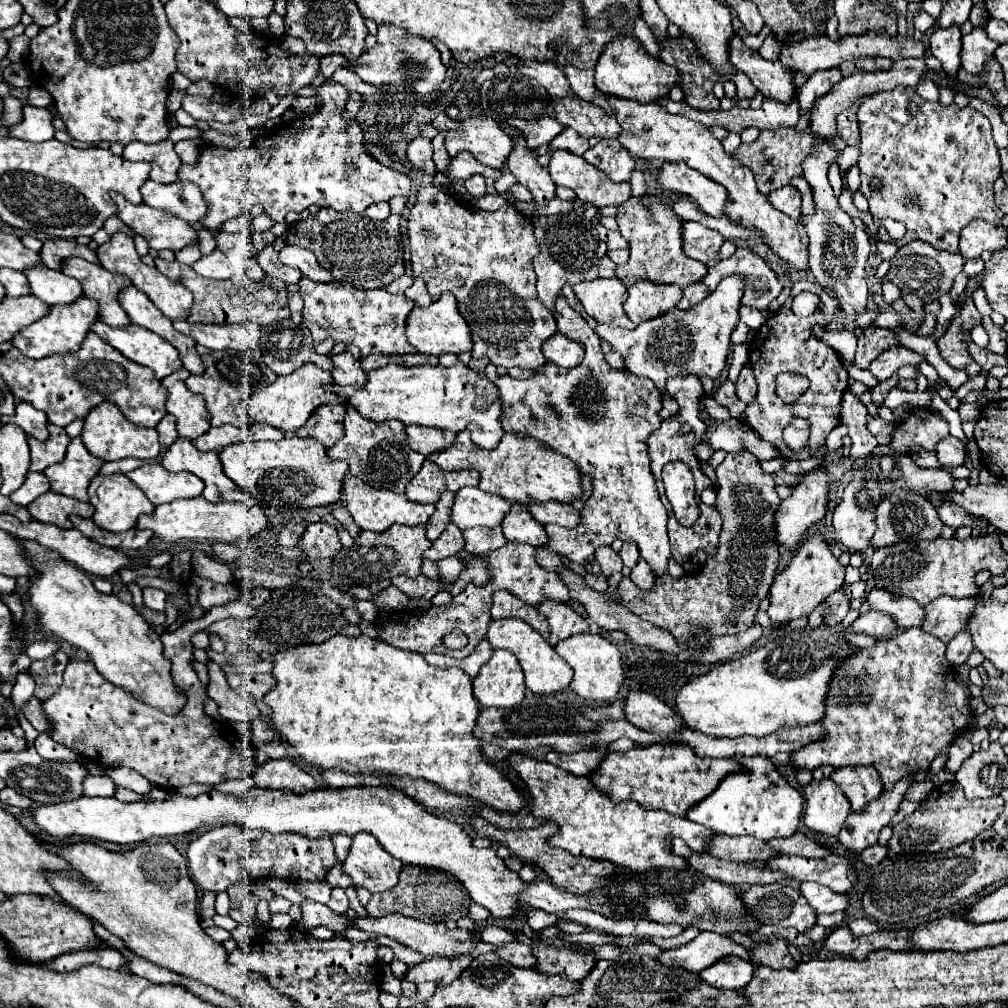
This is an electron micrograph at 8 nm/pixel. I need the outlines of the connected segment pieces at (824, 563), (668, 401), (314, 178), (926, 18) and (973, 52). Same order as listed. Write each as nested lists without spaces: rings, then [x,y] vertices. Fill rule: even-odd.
[[[822,534],[808,536],[792,556],[790,564],[774,578],[770,588],[770,608],[768,616],[774,624],[782,624],[794,620],[798,616],[808,616],[826,596],[840,588],[844,582],[844,568],[838,558],[830,552]]]
[[[664,394],[664,406],[662,406],[662,410],[660,410],[660,414],[662,414],[660,418],[662,418],[662,420],[668,420],[668,418],[676,416],[678,410],[680,410],[678,402],[676,402],[670,394]]]
[[[326,80],[318,88],[316,96],[322,98],[324,104],[314,116],[302,116],[302,118],[296,118],[296,122],[280,124],[270,134],[258,138],[256,144],[252,144],[250,148],[228,150],[228,148],[206,146],[202,150],[196,166],[182,164],[178,180],[196,184],[208,202],[208,214],[204,216],[202,226],[216,230],[226,220],[232,220],[240,214],[248,214],[254,204],[262,204],[266,214],[274,222],[284,222],[288,212],[302,212],[310,204],[332,208],[339,213],[350,211],[363,214],[364,210],[372,204],[378,204],[382,200],[392,200],[394,196],[408,196],[410,194],[410,188],[412,188],[410,178],[406,174],[400,174],[400,172],[390,170],[390,168],[382,166],[380,162],[376,162],[364,150],[364,144],[362,144],[364,134],[360,130],[360,124],[356,120],[348,122],[342,118],[340,108],[344,108],[344,104],[348,100],[346,88],[332,82],[332,80]]]
[[[920,10],[914,18],[914,28],[920,30],[920,32],[926,32],[928,28],[932,28],[936,24],[936,18],[932,18],[926,10]]]
[[[974,28],[970,34],[962,36],[962,68],[970,74],[978,74],[984,68],[984,62],[992,58],[998,44],[988,38],[988,34],[980,28]]]

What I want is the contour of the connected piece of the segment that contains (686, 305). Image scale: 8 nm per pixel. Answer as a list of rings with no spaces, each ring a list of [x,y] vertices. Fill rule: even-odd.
[[[698,282],[698,284],[692,284],[692,286],[688,286],[688,288],[684,288],[684,296],[682,296],[682,300],[680,300],[680,310],[690,310],[692,306],[696,306],[698,302],[702,302],[706,296],[710,294],[710,290],[702,284],[702,282]]]

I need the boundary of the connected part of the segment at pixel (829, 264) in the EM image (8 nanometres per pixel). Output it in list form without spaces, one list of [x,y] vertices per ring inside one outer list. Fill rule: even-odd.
[[[816,136],[814,150],[808,154],[808,158],[802,162],[804,178],[814,190],[814,214],[802,216],[800,222],[806,228],[808,234],[808,264],[812,270],[812,276],[816,278],[818,286],[824,286],[830,290],[838,302],[840,308],[848,314],[860,314],[866,312],[866,300],[868,300],[868,286],[864,278],[864,266],[870,256],[870,240],[868,234],[854,226],[852,218],[838,206],[838,196],[834,194],[830,182],[828,182],[828,168],[838,156],[832,138],[820,138]]]

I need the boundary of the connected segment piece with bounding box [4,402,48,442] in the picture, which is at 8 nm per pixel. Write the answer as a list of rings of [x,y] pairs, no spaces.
[[[20,402],[16,406],[16,414],[12,418],[4,418],[4,422],[18,424],[28,436],[32,436],[32,438],[36,438],[40,442],[48,440],[48,428],[46,428],[48,418],[46,418],[46,414],[32,408],[32,406],[28,406],[28,402],[24,402],[24,404]]]

